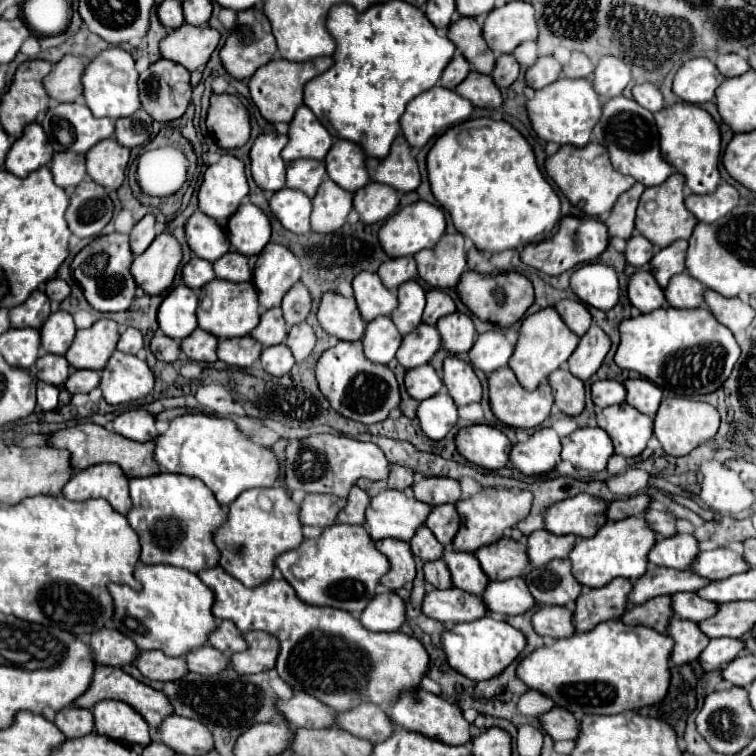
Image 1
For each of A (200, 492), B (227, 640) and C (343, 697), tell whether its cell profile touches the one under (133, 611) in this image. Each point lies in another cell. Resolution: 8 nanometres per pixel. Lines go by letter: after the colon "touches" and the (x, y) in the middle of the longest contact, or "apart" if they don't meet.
A: touches (168, 564)
B: touches (211, 631)
C: touches (212, 593)

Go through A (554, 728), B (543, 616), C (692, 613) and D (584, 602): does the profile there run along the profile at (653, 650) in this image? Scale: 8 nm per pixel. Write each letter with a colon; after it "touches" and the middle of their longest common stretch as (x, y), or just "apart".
A: touches (567, 710)
B: touches (565, 636)
C: apart
D: touches (597, 624)

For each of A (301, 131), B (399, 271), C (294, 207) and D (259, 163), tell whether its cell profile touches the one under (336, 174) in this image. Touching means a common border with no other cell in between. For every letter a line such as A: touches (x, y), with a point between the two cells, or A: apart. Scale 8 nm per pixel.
A: touches (329, 149)
B: apart
C: apart
D: apart

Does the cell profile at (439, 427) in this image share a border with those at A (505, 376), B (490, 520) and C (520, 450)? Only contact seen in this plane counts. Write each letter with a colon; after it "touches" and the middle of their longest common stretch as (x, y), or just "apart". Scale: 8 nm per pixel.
A: apart
B: apart
C: apart

